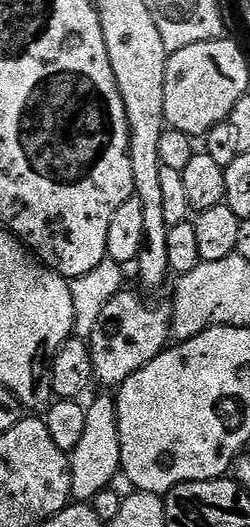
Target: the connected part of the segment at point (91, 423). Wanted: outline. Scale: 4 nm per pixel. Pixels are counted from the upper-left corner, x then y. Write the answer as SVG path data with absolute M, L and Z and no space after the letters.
M111 395L100 396L93 404L86 407L86 427L78 446L70 454L70 490L72 500L76 502L90 502L99 492L107 492L113 487L112 479L121 475L120 459L120 431L118 430L118 414L116 402Z

